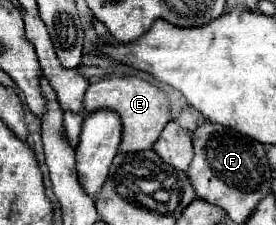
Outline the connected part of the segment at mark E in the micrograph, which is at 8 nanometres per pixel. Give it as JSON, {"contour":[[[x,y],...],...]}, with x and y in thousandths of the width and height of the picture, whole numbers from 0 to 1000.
{"contour":[[[413,342],[413,351],[377,351],[377,360],[326,378],[304,431],[304,502],[326,511],[362,484],[399,484],[435,511],[442,529],[435,671],[442,680],[543,662],[558,627],[572,618],[587,564],[623,529],[601,413],[500,342]]]}

